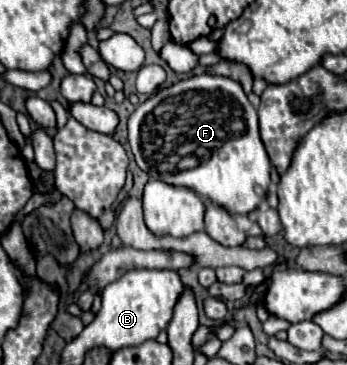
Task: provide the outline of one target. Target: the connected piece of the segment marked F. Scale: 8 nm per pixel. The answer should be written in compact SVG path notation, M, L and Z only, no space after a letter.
M204 72L180 80L170 88L158 90L144 104L140 104L128 118L128 142L136 158L136 164L150 178L190 188L202 198L208 198L218 206L226 208L228 212L248 214L266 196L272 164L258 134L258 114L246 98L240 82L228 76Z

